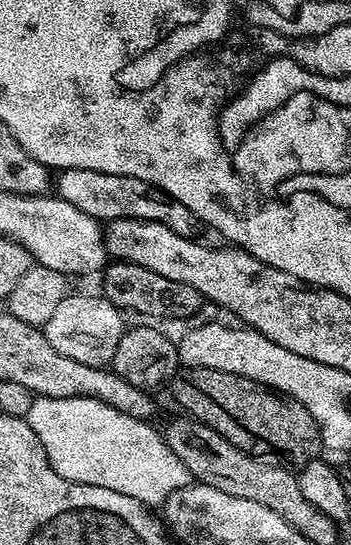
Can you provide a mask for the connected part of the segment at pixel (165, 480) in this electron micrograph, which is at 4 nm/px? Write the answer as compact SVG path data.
M36 397L26 419L29 428L37 432L37 440L41 440L41 448L45 448L49 464L55 469L57 476L70 482L89 484L97 488L113 488L113 492L133 496L133 500L142 502L148 508L162 507L163 501L173 492L192 485L190 471L175 455L173 448L169 448L158 429L155 431L144 419L125 416L125 412L109 408L109 404L101 404L101 400Z

